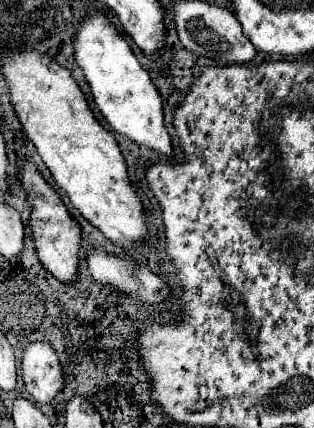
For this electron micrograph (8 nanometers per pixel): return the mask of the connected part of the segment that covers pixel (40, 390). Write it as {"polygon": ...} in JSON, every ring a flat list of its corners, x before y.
{"polygon":[[31,343,23,353,21,375,27,391,39,403,51,403,63,389,63,367,47,343]]}

